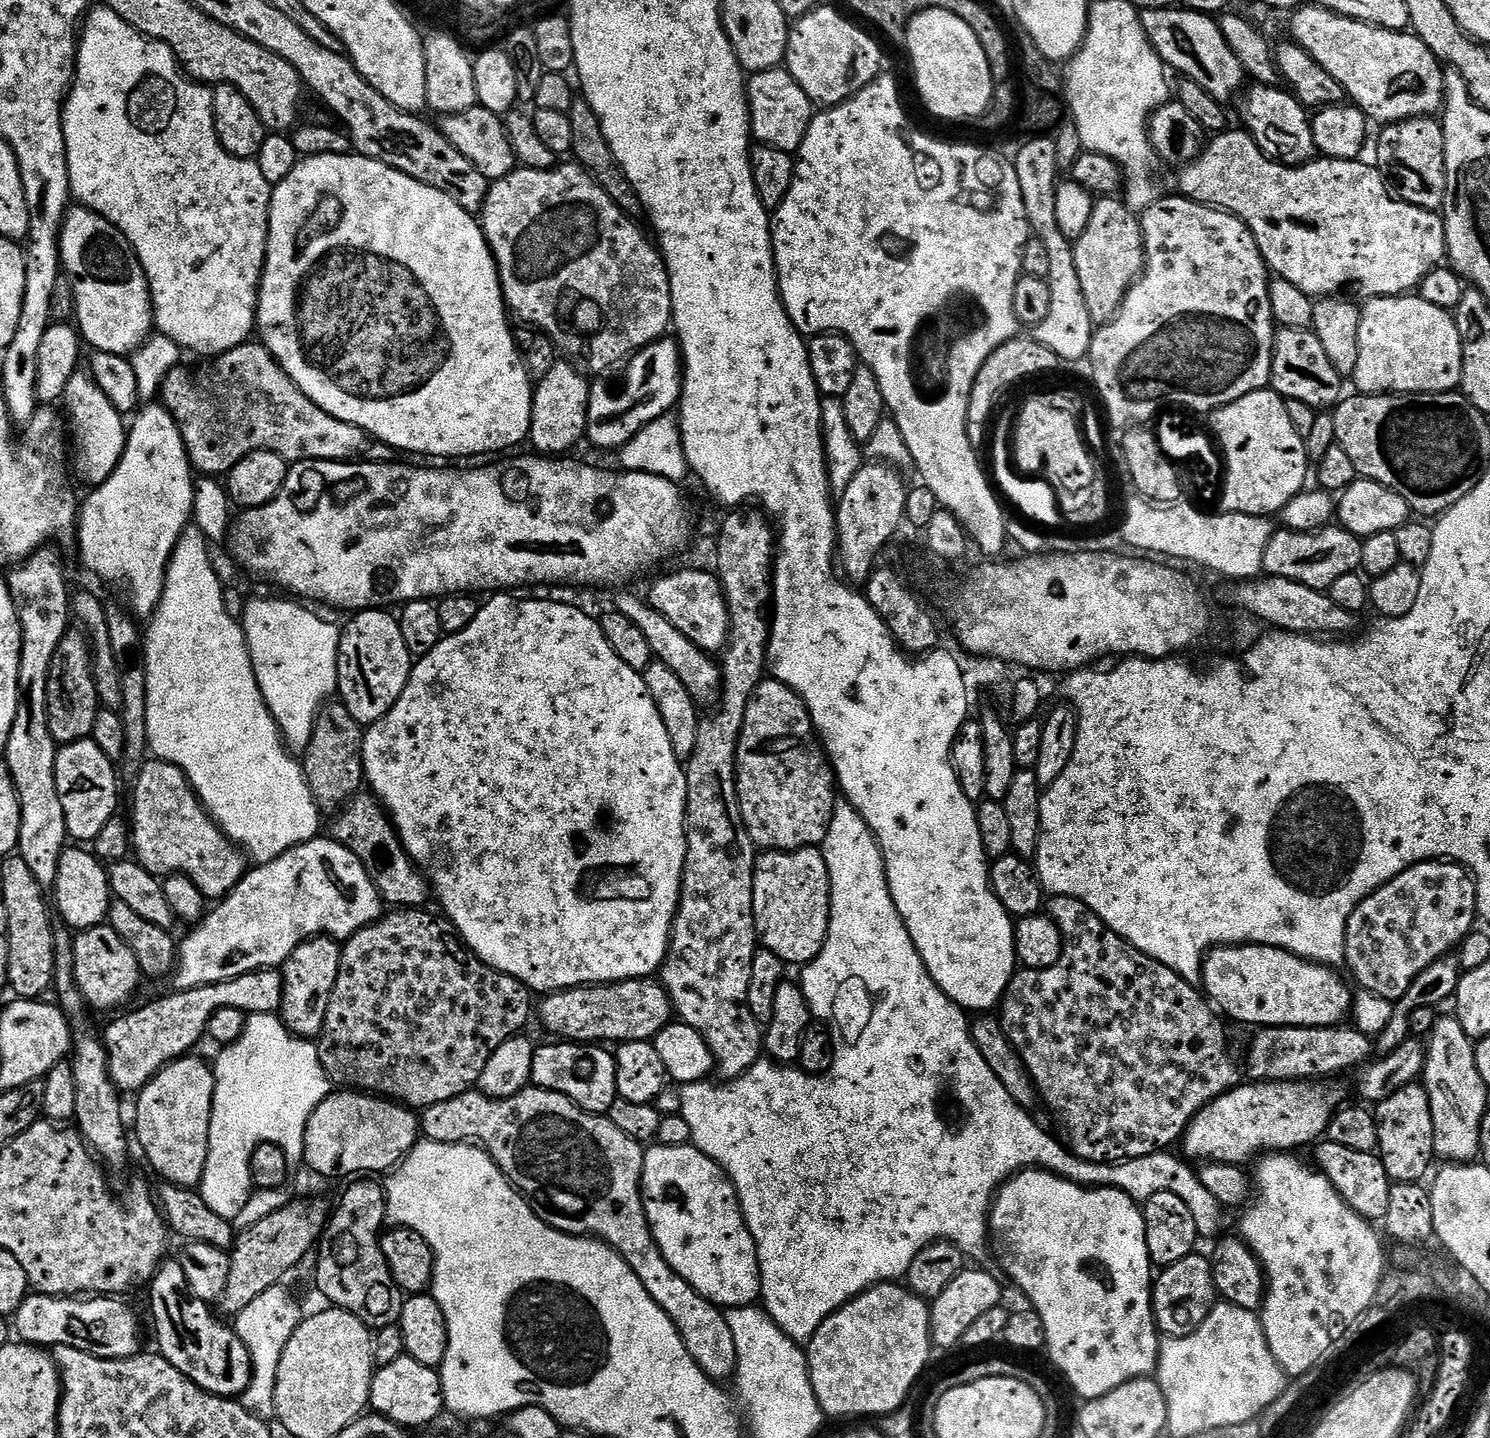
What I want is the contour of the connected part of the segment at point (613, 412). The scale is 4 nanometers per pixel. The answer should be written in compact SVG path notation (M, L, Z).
M665 338L647 344L632 355L624 370L624 393L621 396L612 396L606 385L596 383L591 385L588 394L586 436L600 448L623 448L635 432L641 432L650 422L669 415L680 403L682 357L675 339Z

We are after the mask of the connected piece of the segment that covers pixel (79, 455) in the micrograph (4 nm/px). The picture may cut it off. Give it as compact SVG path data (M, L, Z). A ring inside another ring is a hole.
M77 370L70 382L66 382L62 408L70 429L70 444L74 449L75 479L80 479L82 483L90 484L89 486L102 485L115 470L127 446L125 417L118 410L114 410L114 406L110 406L110 400L102 394L102 390L98 390L91 375L84 370Z

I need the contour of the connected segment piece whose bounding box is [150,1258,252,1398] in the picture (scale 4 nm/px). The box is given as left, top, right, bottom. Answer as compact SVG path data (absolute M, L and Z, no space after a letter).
M165 1259L152 1279L150 1291L152 1320L156 1323L156 1340L160 1343L159 1355L165 1356L203 1392L225 1398L243 1397L252 1377L251 1355L236 1331L228 1324L224 1325L225 1321L215 1311L212 1313L208 1309L211 1308L209 1301L199 1300L189 1290L179 1259Z

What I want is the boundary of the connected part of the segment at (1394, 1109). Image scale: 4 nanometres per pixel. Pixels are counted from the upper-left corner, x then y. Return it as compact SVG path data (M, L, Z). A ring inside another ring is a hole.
M1413 1082L1402 1086L1381 1104L1375 1105L1374 1115L1378 1126L1378 1155L1386 1166L1386 1174L1398 1184L1423 1181L1423 1176L1427 1177L1433 1171L1432 1160L1436 1156L1434 1120L1423 1083Z

